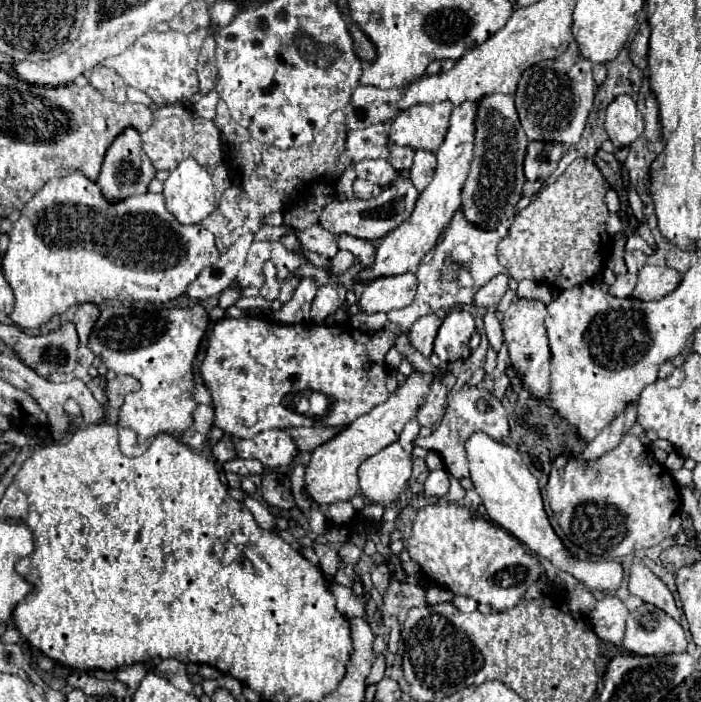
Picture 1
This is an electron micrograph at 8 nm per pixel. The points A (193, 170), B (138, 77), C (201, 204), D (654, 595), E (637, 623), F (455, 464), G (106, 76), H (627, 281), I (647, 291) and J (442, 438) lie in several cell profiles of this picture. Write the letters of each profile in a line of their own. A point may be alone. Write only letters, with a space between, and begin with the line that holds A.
A C
B
D
E
F J
G
H
I

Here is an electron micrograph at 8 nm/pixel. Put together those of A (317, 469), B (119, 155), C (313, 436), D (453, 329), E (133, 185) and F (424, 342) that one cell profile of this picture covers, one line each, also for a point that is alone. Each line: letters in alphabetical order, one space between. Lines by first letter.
A
B E
C
D
F

